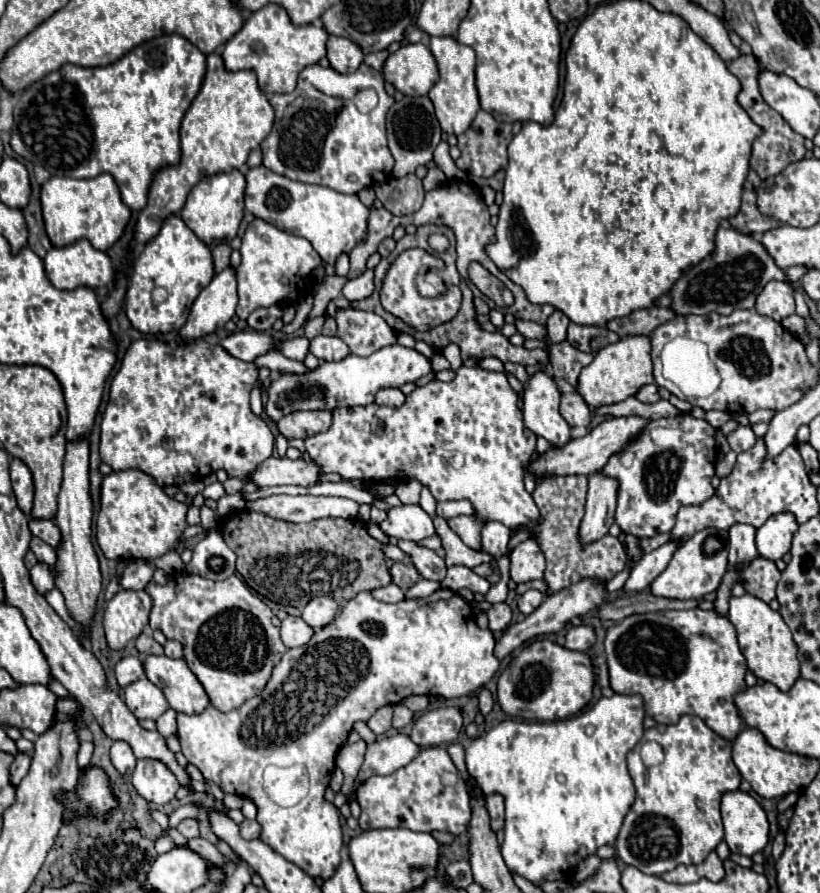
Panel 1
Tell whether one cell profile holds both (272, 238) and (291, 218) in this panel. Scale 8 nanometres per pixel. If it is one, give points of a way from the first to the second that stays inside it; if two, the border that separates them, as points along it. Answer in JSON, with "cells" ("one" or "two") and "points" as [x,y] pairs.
{"cells":"two","points":[[256,218],[263,219],[266,223],[274,224],[277,228],[294,237],[307,239],[324,263]]}

